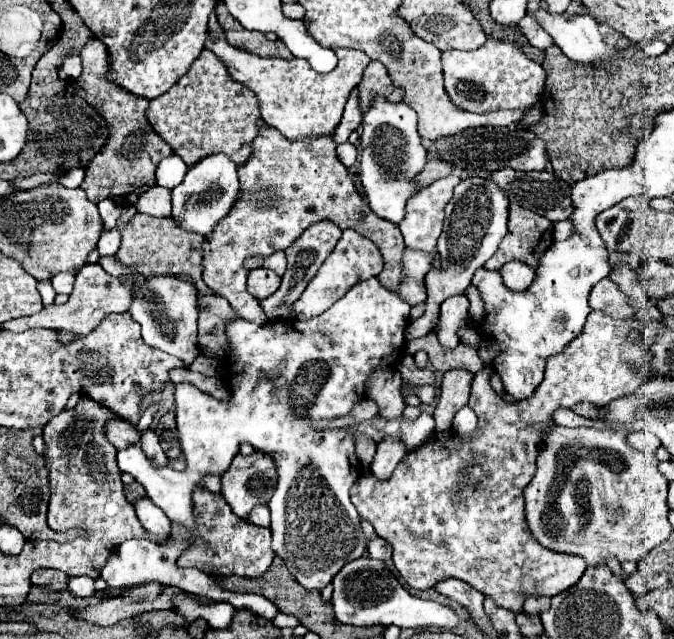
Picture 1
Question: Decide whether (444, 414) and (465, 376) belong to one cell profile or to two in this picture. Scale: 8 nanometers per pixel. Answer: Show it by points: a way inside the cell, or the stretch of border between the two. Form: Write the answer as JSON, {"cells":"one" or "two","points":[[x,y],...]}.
{"cells":"one","points":[[450,393]]}

